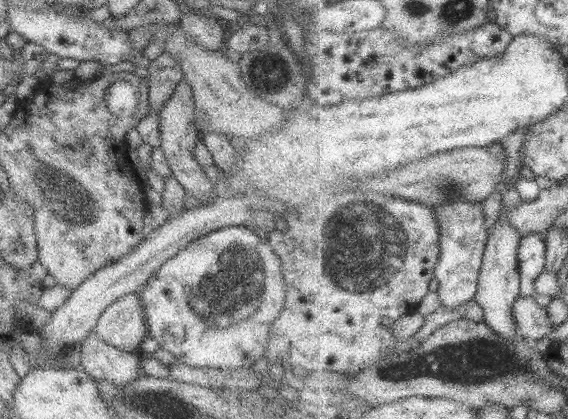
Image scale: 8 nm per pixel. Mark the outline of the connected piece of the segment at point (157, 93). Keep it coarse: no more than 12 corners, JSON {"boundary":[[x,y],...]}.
{"boundary":[[162,53],[145,78],[148,113],[159,113],[184,77],[175,59]]}

